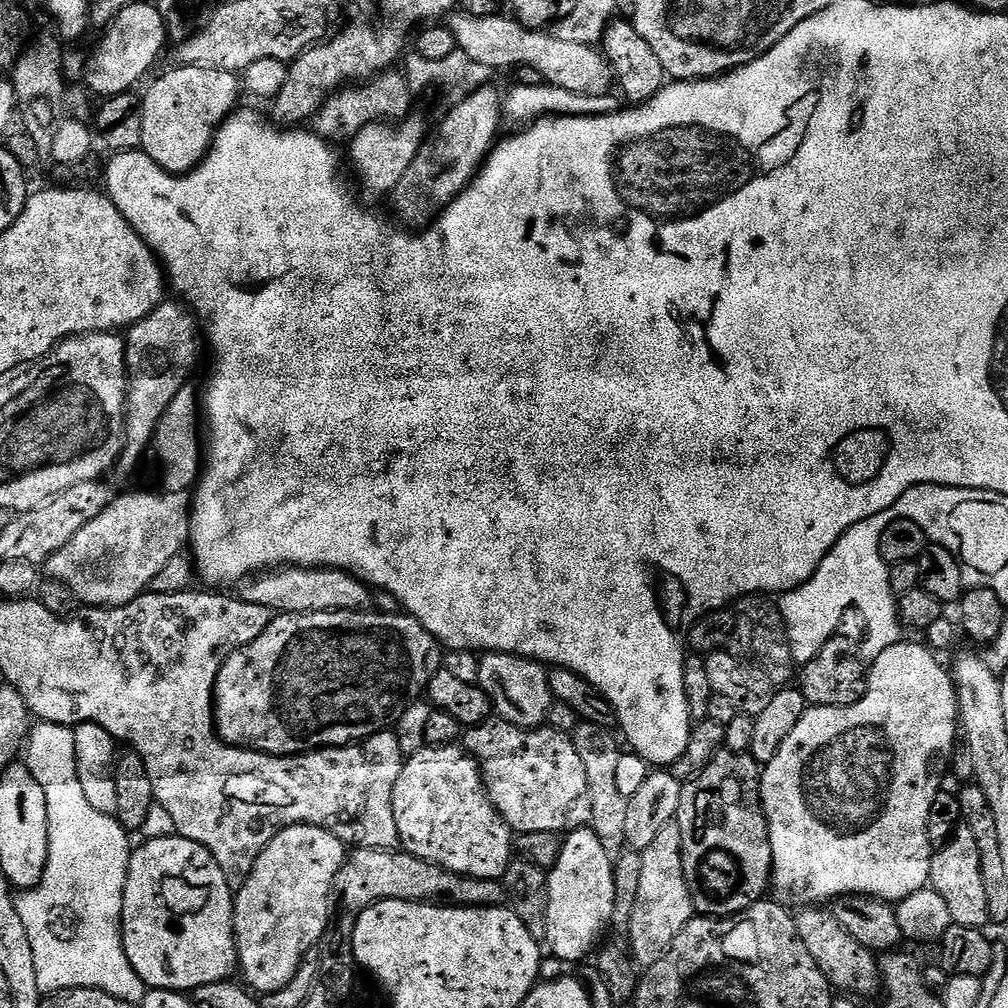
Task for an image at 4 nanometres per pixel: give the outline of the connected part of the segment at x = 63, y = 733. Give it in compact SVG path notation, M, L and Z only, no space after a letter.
M43 722L33 723L26 737L26 748L27 746L28 757L26 757L26 763L28 769L32 777L38 782L38 786L42 786L42 794L46 796L48 856L39 883L36 887L19 893L16 900L16 909L22 918L22 926L26 926L26 935L30 938L30 950L34 950L34 970L36 971L41 993L55 994L57 992L66 992L69 988L97 988L114 998L124 1000L129 1006L139 1005L140 1001L144 998L146 986L142 982L142 978L138 978L138 974L134 974L134 970L124 954L124 939L120 935L120 910L124 901L124 887L126 886L128 857L130 855L130 847L128 848L129 833L124 831L124 828L117 822L115 815L99 813L86 802L79 782L78 770L76 769L75 734L69 725L45 724Z

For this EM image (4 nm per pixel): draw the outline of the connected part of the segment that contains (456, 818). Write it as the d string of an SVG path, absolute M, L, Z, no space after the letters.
M425 746L407 757L392 791L392 810L399 847L431 864L476 880L496 880L514 860L514 836L496 808L488 801L476 761L460 746Z

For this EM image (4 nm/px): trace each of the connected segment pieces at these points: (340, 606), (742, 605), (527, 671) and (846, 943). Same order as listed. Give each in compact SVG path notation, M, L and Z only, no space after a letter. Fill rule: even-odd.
M294 568L265 570L239 581L239 599L266 606L274 614L314 614L315 612L363 612L369 607L373 593L369 585L337 568Z
M767 595L744 596L734 605L734 630L728 639L727 652L738 662L750 666L773 689L779 690L791 685L794 680L794 661L788 645L788 632L784 628L784 619L779 607L772 604Z
M489 652L480 656L478 684L480 689L491 698L495 715L499 719L519 728L543 728L548 723L550 708L554 703L548 673L549 669L545 665L534 660L527 660L525 656L515 656L505 652Z
M810 906L801 909L794 917L798 940L805 947L814 962L816 969L822 973L829 987L837 993L852 996L857 992L860 996L877 995L881 987L878 964L873 953L863 948L854 938L846 934L829 911ZM799 912L801 912L799 914ZM840 991L840 992L839 992Z

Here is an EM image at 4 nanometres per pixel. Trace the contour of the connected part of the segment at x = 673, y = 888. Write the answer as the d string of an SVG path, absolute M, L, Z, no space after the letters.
M675 826L663 828L643 849L640 860L640 885L636 888L636 901L632 904L632 913L628 916L628 936L632 939L630 955L633 961L651 962L659 960L669 948L674 938L694 918L694 909L690 890L684 877L684 863L680 847L682 838Z

